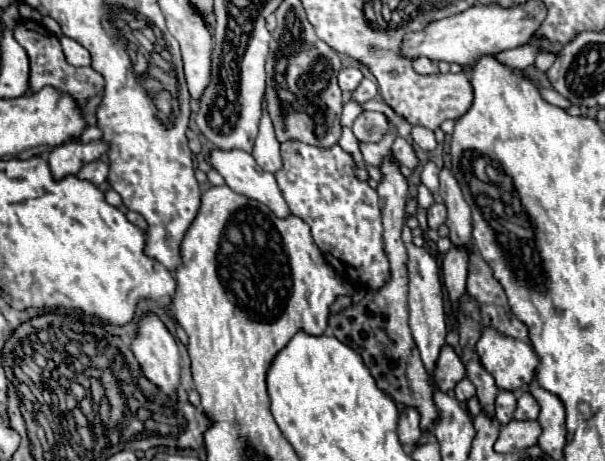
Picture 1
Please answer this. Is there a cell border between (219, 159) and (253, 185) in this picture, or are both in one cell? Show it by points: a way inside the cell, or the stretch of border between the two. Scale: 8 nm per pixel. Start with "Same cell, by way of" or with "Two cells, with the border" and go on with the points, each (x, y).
Same cell, by way of (246, 179)

